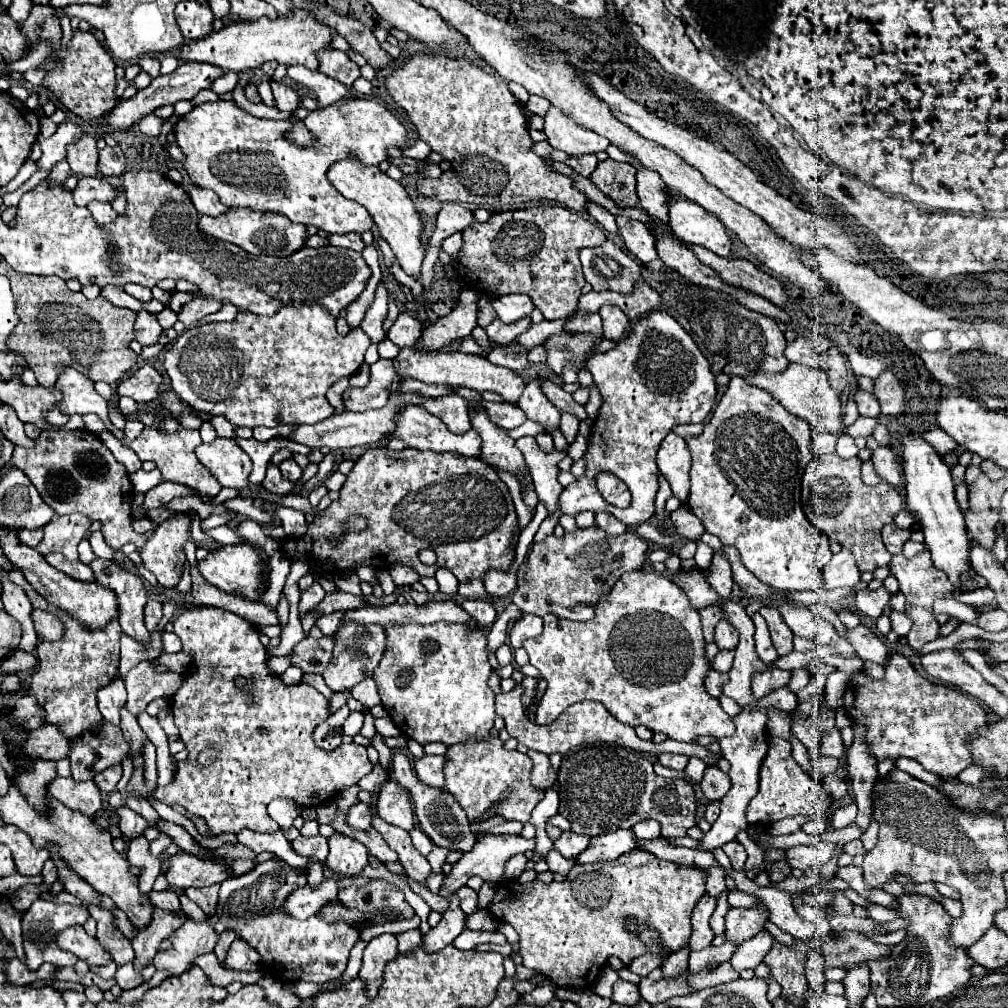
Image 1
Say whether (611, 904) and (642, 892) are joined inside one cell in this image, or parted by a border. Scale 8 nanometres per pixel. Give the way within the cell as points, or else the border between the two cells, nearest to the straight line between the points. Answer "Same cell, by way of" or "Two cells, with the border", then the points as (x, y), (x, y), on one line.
Same cell, by way of (641, 892)

